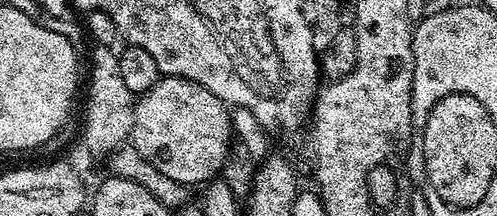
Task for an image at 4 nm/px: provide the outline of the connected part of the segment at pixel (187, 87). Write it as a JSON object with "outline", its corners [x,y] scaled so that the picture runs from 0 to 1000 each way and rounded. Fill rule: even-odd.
{"outline":[[[328,352],[300,426],[278,440],[260,657],[316,796],[332,796],[378,870],[398,866],[427,838],[457,755],[469,676],[465,537],[421,407],[370,361]]]}

